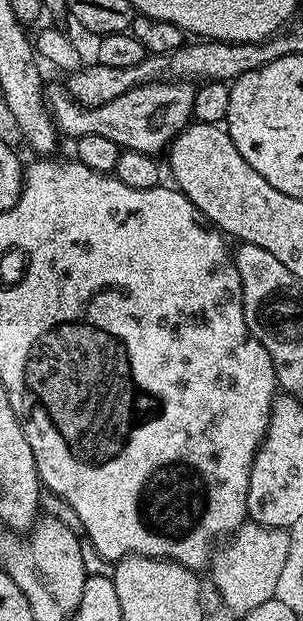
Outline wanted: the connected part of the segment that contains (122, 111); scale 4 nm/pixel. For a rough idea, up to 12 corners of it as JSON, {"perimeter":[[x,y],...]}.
{"perimeter":[[139,85],[86,109],[47,94],[69,139],[102,135],[121,150],[160,155],[193,120],[196,89]]}

